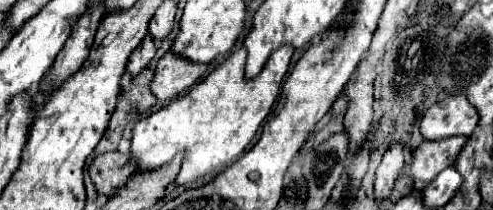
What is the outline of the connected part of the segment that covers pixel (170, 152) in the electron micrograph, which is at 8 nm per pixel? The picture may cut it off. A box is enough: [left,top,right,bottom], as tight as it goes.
[131,46,293,190]

